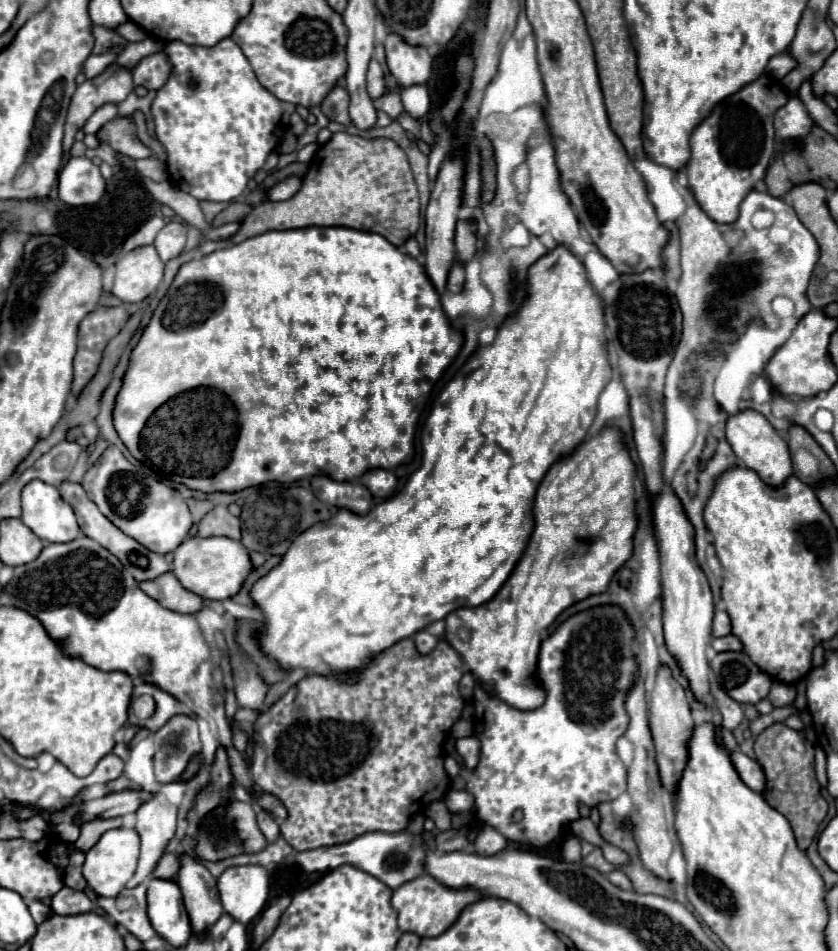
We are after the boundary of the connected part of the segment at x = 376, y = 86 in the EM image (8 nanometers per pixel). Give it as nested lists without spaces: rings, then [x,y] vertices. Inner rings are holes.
[[[376,59],[370,61],[370,67],[368,67],[368,95],[372,99],[378,99],[386,93],[386,85],[384,85],[384,71],[382,67],[378,65]]]

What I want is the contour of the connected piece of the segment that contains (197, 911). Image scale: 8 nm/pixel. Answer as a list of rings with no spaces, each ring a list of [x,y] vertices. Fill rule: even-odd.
[[[180,853],[178,859],[178,887],[182,891],[192,929],[194,933],[202,935],[204,929],[222,915],[220,897],[216,895],[216,879],[200,861],[192,859],[188,853]]]

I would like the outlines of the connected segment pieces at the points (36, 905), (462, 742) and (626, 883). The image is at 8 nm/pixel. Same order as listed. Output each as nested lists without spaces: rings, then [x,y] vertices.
[[[36,899],[36,901],[32,901],[32,903],[30,903],[30,913],[32,913],[32,917],[34,917],[34,921],[36,921],[36,923],[42,923],[44,919],[48,919],[48,917],[50,917],[50,913],[52,913],[52,911],[50,911],[50,907],[46,907],[42,901],[38,901],[38,899]]]
[[[464,737],[456,741],[456,751],[460,753],[460,757],[464,759],[464,767],[468,771],[472,771],[478,765],[478,757],[480,757],[480,741],[476,737]]]
[[[620,869],[610,871],[610,873],[608,873],[608,879],[610,879],[610,883],[614,883],[614,885],[620,887],[620,889],[632,889],[632,881],[630,881],[628,875],[626,875],[624,871],[620,871]]]

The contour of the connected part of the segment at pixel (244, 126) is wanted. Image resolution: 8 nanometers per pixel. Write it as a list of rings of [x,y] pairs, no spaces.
[[[222,39],[212,49],[170,41],[164,47],[164,55],[172,63],[172,71],[166,85],[158,89],[150,113],[156,139],[166,151],[170,181],[198,201],[232,201],[242,195],[254,173],[262,169],[266,157],[278,143],[278,133],[296,111],[296,105],[280,101],[260,85],[250,61],[232,39]]]

